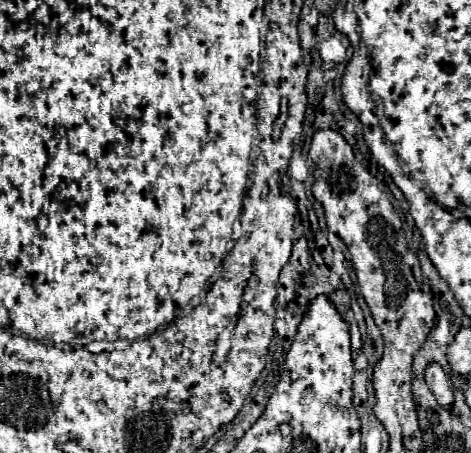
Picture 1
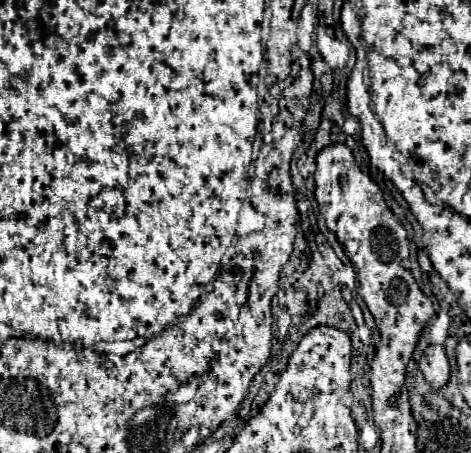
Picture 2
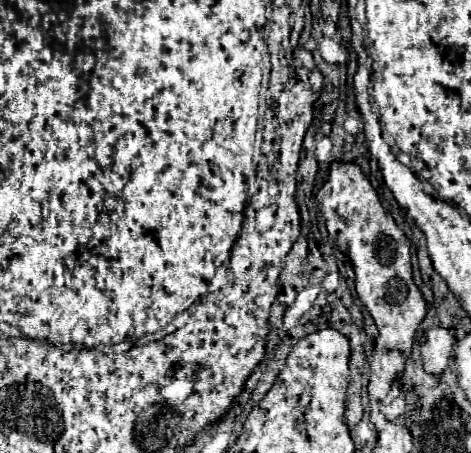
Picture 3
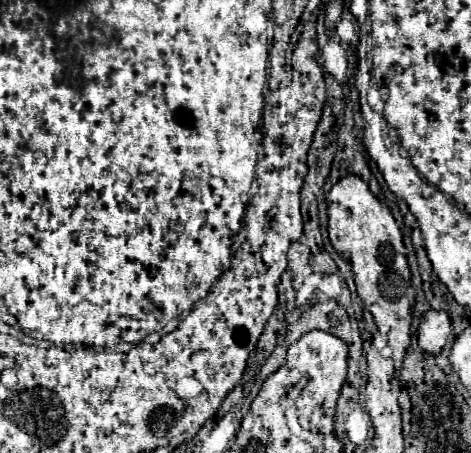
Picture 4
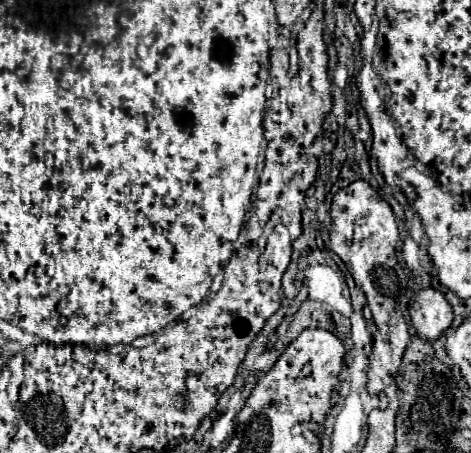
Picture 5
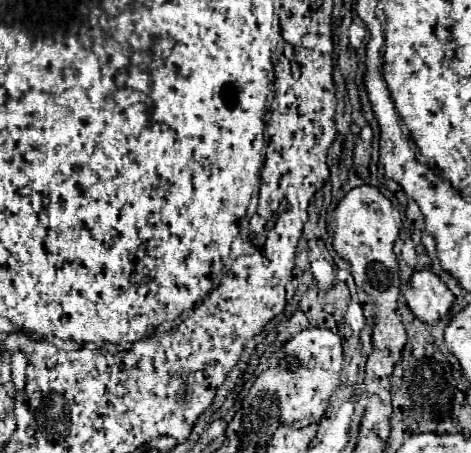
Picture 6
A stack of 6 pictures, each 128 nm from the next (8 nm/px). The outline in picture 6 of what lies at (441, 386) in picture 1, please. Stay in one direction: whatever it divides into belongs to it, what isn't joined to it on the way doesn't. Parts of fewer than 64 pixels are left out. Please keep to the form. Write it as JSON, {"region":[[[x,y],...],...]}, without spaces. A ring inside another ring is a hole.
{"region":[[[430,266],[416,270],[410,276],[408,290],[404,294],[408,308],[428,324],[438,322],[442,316],[448,314],[454,294],[448,290],[448,286],[432,272]]]}

